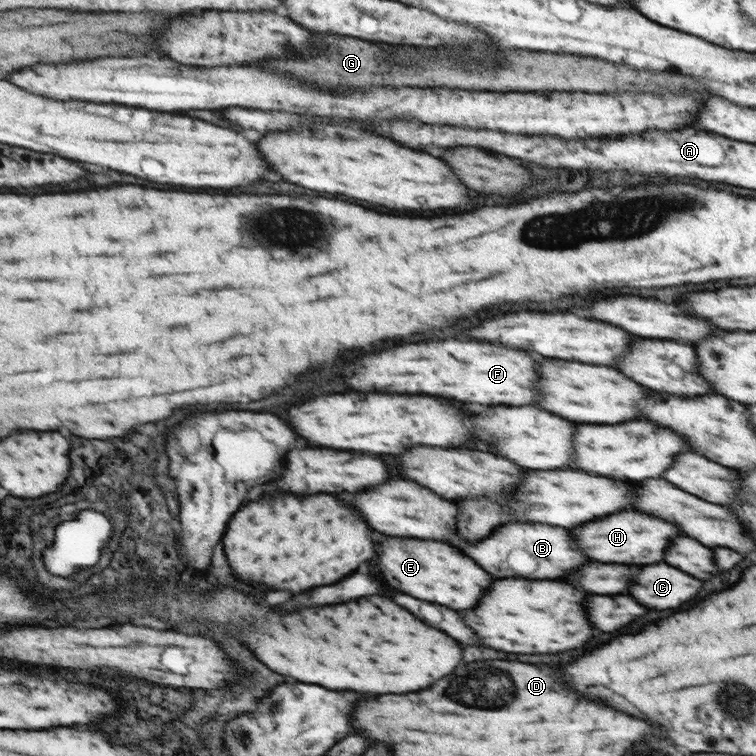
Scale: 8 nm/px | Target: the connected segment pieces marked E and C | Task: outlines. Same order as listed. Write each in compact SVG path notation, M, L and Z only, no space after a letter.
M383 538L381 552L377 552L375 562L381 578L389 586L417 600L435 602L451 610L471 610L473 606L477 606L479 598L493 582L493 578L483 568L479 568L471 558L463 556L457 548L433 540Z
M653 564L649 568L641 566L637 568L635 578L633 586L629 586L629 594L655 610L679 608L681 604L697 598L701 590L699 580L667 564Z

